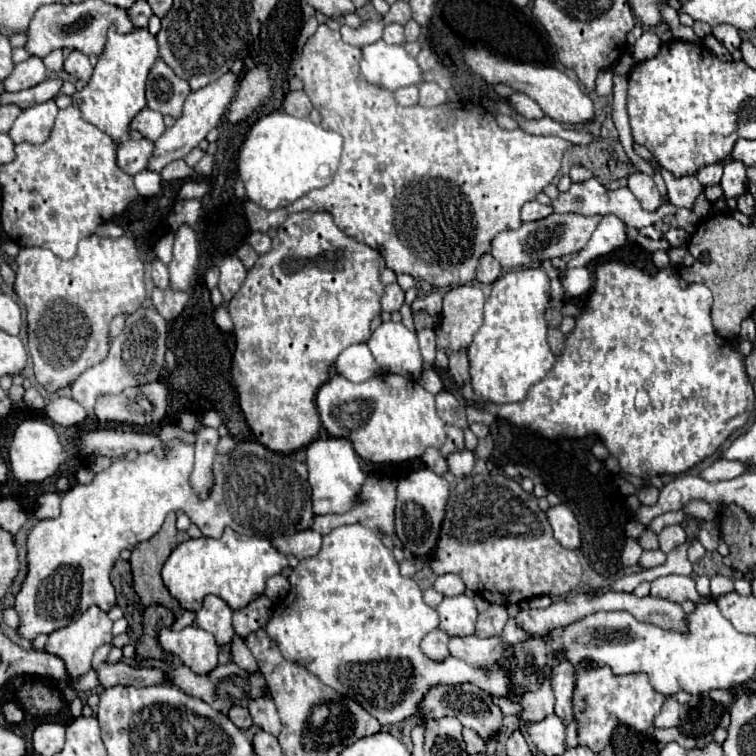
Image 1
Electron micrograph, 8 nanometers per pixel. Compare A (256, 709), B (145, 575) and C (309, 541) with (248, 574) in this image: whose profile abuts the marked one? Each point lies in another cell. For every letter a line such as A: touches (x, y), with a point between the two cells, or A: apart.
A: apart
B: touches (163, 580)
C: touches (277, 549)

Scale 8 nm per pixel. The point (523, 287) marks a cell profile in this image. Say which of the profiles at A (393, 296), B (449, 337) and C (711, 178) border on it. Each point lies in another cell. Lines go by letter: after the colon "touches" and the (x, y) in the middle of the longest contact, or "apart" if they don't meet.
A: apart
B: touches (481, 324)
C: apart

